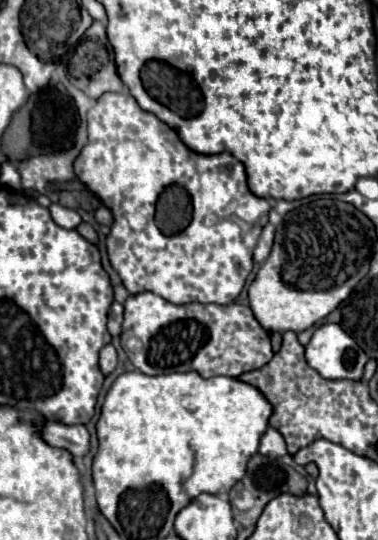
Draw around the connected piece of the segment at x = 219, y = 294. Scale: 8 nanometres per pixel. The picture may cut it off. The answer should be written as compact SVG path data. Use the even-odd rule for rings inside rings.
M113 92L103 94L103 96L97 100L97 104L89 110L87 118L89 118L89 144L81 150L81 156L75 160L75 174L77 174L77 178L79 178L93 194L97 194L97 196L101 198L101 202L103 202L103 204L113 212L113 216L115 216L111 234L109 234L109 238L107 238L107 252L109 252L111 266L117 270L117 274L119 274L121 280L123 280L123 286L125 286L131 294L139 294L139 292L147 292L147 290L149 290L149 292L153 292L153 294L165 298L165 300L171 302L171 304L187 304L187 302L231 304L231 302L239 296L239 292L243 290L245 280L247 280L247 276L249 276L249 272L251 272L251 268L253 268L253 250L255 250L255 246L257 246L257 238L259 238L259 234L261 234L261 230L263 230L263 224L269 220L269 212L271 212L269 200L251 194L251 190L247 188L243 164L241 164L235 156L231 156L231 154L227 154L227 152L204 155L189 150L189 148L179 140L179 136L175 134L175 130L171 130L167 124L163 124L159 118L155 118L155 114L141 110L131 94L113 94ZM169 184L181 184L181 186L187 188L187 192L191 194L191 200L193 200L193 218L191 218L191 228L187 226L187 228L183 228L181 232L177 232L177 234L173 234L173 236L163 236L161 230L155 226L155 220L153 220L153 218L155 218L155 202L157 202L157 196L159 196L159 194L165 190L165 186L169 186Z

